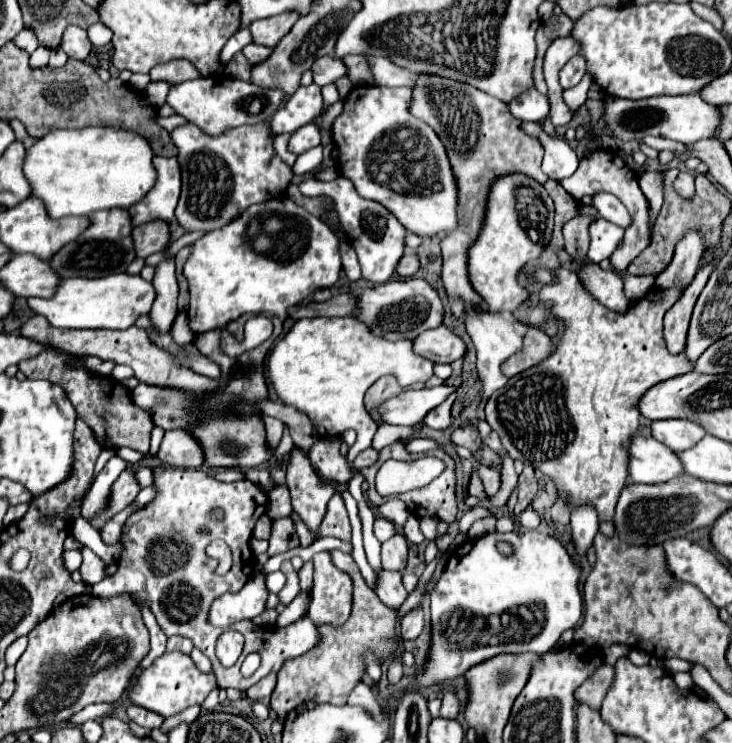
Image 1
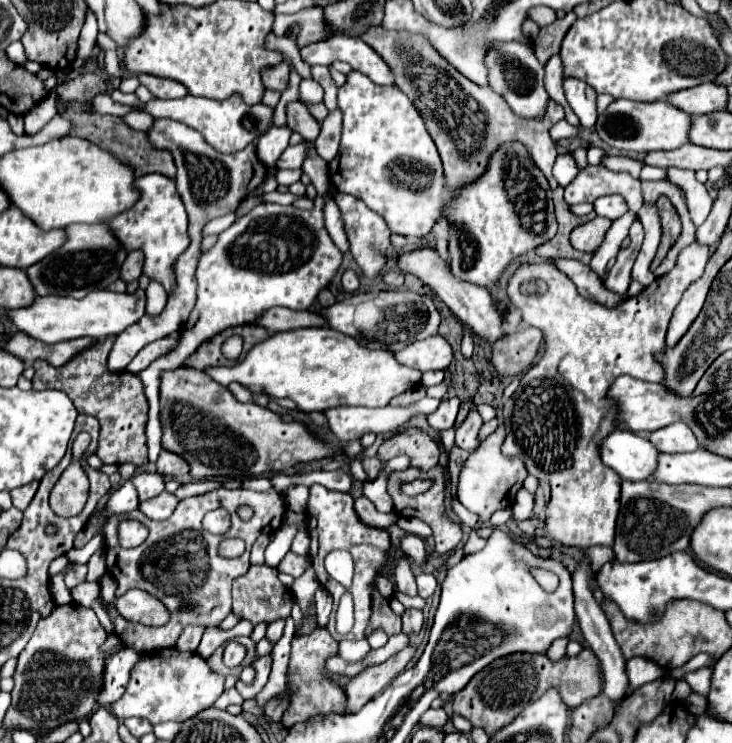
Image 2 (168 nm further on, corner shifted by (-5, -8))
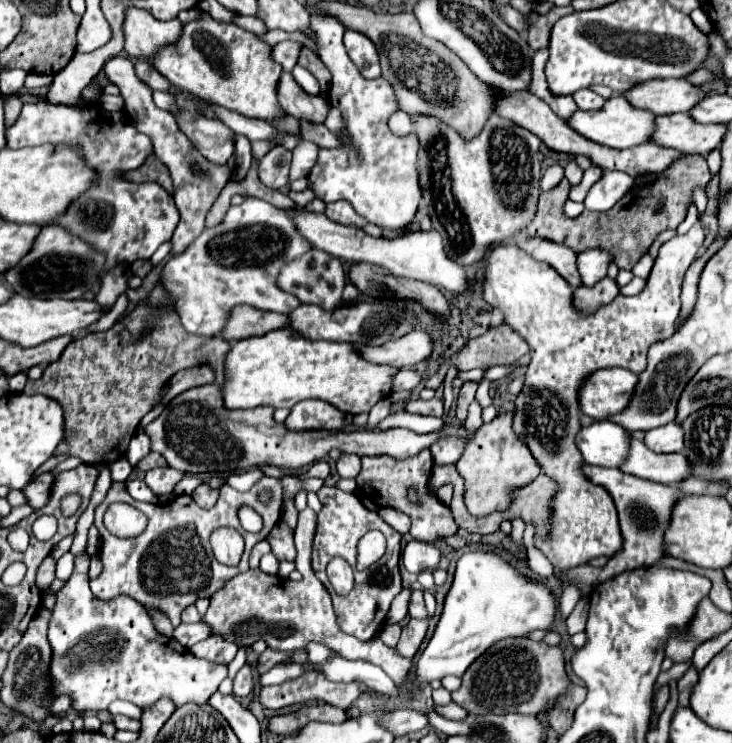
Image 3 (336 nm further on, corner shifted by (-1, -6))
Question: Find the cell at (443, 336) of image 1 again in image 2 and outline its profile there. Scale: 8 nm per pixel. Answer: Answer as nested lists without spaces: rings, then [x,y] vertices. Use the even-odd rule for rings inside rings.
[[[430,336],[426,340],[418,340],[408,344],[406,348],[394,352],[394,358],[420,372],[426,370],[446,370],[452,362],[452,348],[442,336]]]

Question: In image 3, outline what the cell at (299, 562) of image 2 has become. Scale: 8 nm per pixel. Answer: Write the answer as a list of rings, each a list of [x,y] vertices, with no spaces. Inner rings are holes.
[[[280,520],[274,530],[268,534],[266,538],[272,546],[272,552],[276,554],[276,558],[280,562],[288,560],[288,562],[294,562],[296,560],[296,546],[294,546],[294,538],[292,538],[292,532],[288,530],[288,526]]]

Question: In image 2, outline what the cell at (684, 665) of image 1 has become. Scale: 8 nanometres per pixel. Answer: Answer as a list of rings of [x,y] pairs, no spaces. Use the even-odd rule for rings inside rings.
[[[698,668],[698,670],[694,670],[694,672],[688,672],[686,676],[684,676],[684,680],[690,684],[690,688],[694,690],[694,692],[698,692],[698,694],[702,694],[702,696],[706,696],[706,692],[710,690],[708,686],[710,686],[710,668]]]

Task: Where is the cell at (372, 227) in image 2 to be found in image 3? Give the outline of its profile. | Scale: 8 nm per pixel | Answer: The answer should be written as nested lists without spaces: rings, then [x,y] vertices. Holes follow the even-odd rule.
[[[342,200],[326,204],[326,212],[324,212],[324,214],[326,214],[330,220],[334,220],[334,222],[342,222],[344,226],[364,228],[364,226],[368,224],[366,218],[362,218],[362,216],[354,210],[354,206],[350,206],[350,202],[342,202]]]

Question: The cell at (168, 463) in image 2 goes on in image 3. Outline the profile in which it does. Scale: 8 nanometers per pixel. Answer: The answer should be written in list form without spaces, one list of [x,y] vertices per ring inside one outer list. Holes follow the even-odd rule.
[[[152,452],[152,454],[148,454],[144,460],[140,460],[140,464],[138,464],[138,470],[144,470],[144,472],[148,472],[148,470],[152,470],[152,468],[158,468],[158,466],[166,466],[166,460],[158,454],[158,452]]]

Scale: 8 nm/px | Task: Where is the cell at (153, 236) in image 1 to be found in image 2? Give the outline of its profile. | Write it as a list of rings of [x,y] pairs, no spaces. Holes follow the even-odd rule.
[[[134,250],[126,256],[122,268],[120,268],[120,278],[124,282],[132,282],[132,280],[138,280],[138,276],[142,274],[142,264],[144,264],[144,256],[142,252]]]

